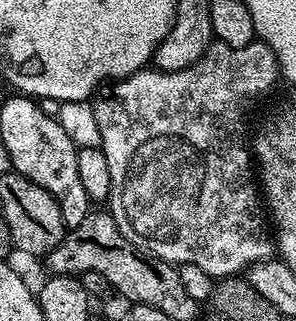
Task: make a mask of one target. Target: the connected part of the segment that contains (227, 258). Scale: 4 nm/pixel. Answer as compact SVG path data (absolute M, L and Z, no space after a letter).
M214 41L211 42L209 49L207 49L202 55L202 59L200 61L196 61L192 65L188 65L184 69L180 69L179 71L159 71L157 69L143 69L135 73L135 75L127 75L125 79L117 80L113 84L114 87L110 92L107 93L106 96L103 97L102 100L97 100L94 103L94 112L96 113L96 121L100 124L100 137L102 138L102 152L104 153L104 157L108 157L108 173L112 177L112 189L110 190L110 197L108 200L108 210L110 216L116 221L116 225L120 229L120 233L124 233L124 237L128 237L128 241L132 241L132 245L134 247L138 247L142 251L148 251L151 255L159 255L160 258L164 260L166 263L172 264L180 264L180 263L191 263L192 265L200 265L200 269L204 269L204 273L208 273L209 275L213 275L215 277L234 277L239 273L245 272L246 268L250 266L251 263L255 263L256 261L260 261L261 259L271 258L275 254L276 251L276 243L272 238L271 232L268 230L266 232L266 227L262 224L262 219L258 216L258 203L260 207L260 191L257 186L254 187L246 187L250 183L250 175L252 179L252 155L248 150L248 139L241 135L242 131L242 110L245 109L249 103L254 103L258 98L261 97L262 94L265 93L266 90L269 89L270 86L273 85L274 82L279 82L280 79L280 68L278 62L276 61L276 57L272 53L272 49L267 43L261 41L255 41L253 43L249 43L248 45L244 45L243 47L229 47L228 45L224 45L223 43Z

